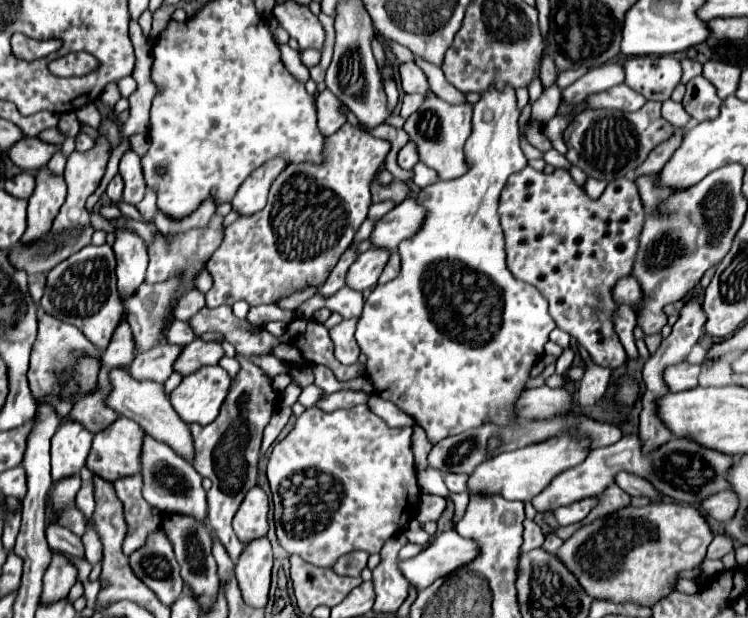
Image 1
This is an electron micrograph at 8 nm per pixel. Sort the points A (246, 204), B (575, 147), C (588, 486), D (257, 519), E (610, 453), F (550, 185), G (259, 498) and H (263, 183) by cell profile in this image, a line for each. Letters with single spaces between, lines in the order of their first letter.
A H
B
C E
D G
F

